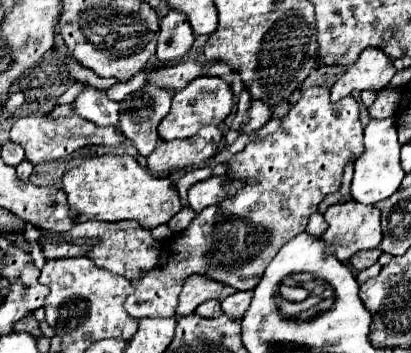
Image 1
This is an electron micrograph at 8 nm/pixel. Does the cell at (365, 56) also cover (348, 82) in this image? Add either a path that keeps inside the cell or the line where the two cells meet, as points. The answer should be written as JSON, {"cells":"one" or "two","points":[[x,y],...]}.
{"cells":"one","points":[[373,74]]}

